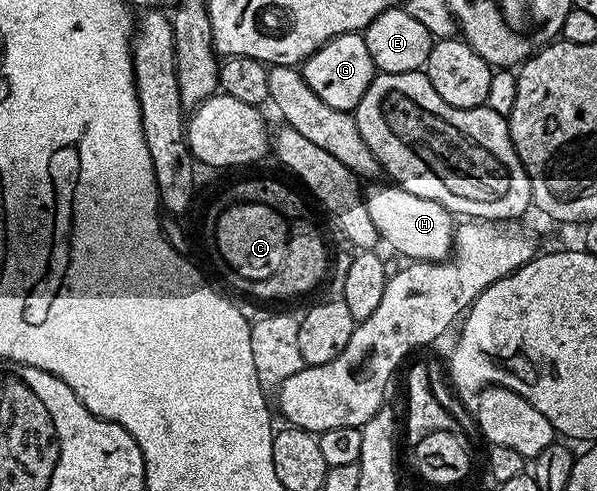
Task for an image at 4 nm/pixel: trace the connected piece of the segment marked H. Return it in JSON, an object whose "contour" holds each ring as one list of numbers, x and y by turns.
{"contour":[[396,185,377,187,365,195,367,213,375,224,378,236,393,251,398,251,405,261,418,263,440,263,453,253,453,232,455,216,439,201,427,197,415,197]]}

